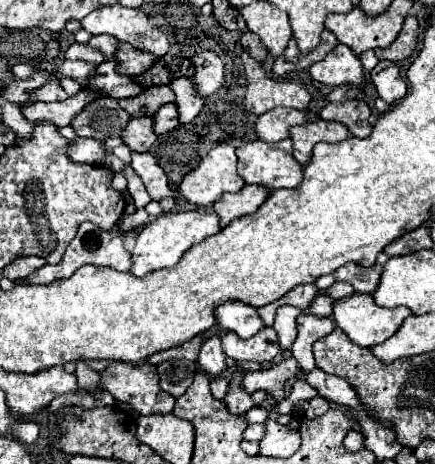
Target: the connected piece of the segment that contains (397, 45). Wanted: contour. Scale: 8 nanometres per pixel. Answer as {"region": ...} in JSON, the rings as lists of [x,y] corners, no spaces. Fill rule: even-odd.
{"region":[[[408,16],[404,20],[404,26],[398,34],[398,38],[392,42],[392,46],[388,48],[378,48],[376,50],[376,56],[380,60],[390,60],[390,62],[400,62],[400,60],[406,60],[414,48],[418,44],[418,20],[414,16]]]}

